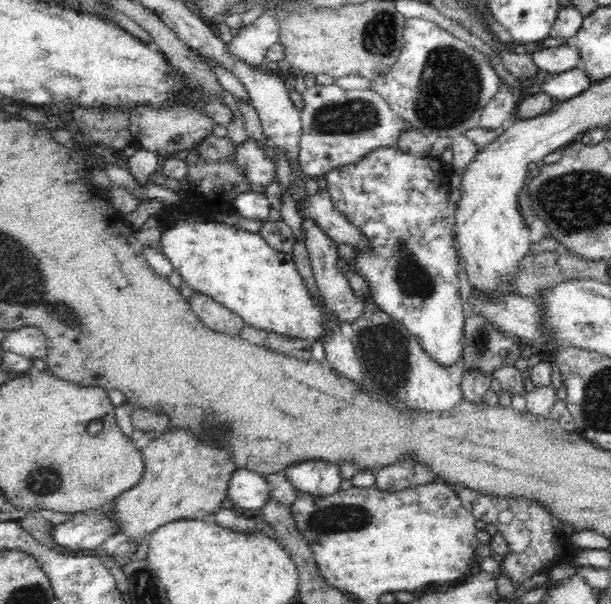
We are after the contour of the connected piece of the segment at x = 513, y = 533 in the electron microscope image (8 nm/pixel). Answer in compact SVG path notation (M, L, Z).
M449 482L449 487L460 494L461 504L477 521L484 522L491 531L501 533L508 542L508 552L502 555L500 574L511 579L513 587L527 583L539 571L547 572L549 566L571 564L573 544L569 537L561 532L561 523L539 504L530 504L527 500L512 500L505 497L490 497L463 489Z

